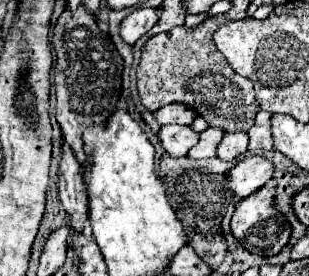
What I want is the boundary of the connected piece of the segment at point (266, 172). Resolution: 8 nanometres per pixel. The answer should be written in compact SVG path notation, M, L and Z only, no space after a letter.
M248 156L238 162L230 172L230 190L238 198L248 198L256 190L260 190L274 176L274 164L262 156Z

